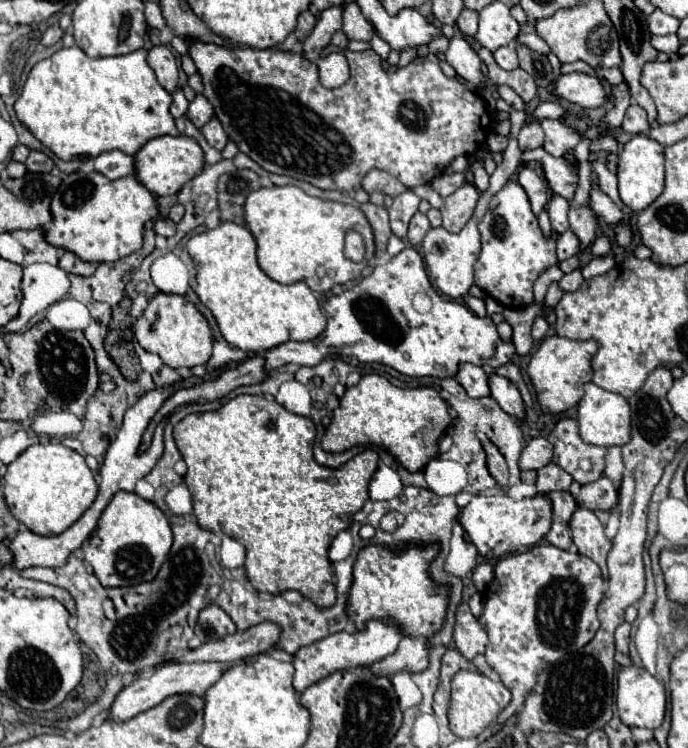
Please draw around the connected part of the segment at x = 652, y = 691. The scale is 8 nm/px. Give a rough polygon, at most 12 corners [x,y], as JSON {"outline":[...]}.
{"outline":[[643,667],[617,675],[625,725],[657,729],[665,687]]}

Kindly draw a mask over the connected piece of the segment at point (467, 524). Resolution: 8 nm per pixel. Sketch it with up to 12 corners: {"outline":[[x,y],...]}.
{"outline":[[475,495],[459,515],[485,559],[521,553],[551,527],[545,495]]}

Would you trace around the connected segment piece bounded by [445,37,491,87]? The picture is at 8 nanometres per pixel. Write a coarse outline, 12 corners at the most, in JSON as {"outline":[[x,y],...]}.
{"outline":[[463,37],[451,39],[445,61],[475,87],[489,87],[479,55]]}

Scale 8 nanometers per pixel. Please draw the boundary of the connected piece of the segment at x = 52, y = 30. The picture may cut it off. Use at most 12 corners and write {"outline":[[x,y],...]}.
{"outline":[[55,23],[43,37],[43,45],[55,45],[63,37],[63,29]]}

